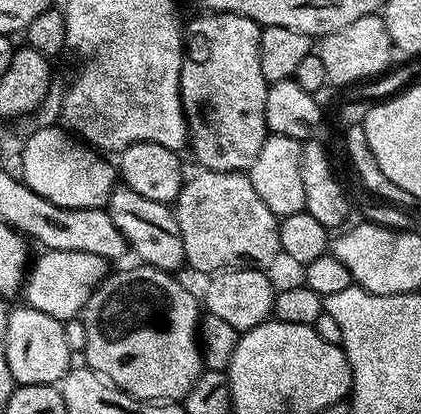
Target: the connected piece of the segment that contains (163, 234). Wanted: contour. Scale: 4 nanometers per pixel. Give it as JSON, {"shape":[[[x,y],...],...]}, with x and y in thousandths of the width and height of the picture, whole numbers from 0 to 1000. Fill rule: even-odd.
{"shape":[[[283,442],[264,461],[254,512],[264,519],[264,539],[283,548],[283,568],[292,568],[299,594],[325,618],[333,638],[394,655],[420,655],[428,640],[442,638],[420,517],[401,495],[368,490],[368,481],[347,481],[323,461],[311,461],[311,452]]]}

